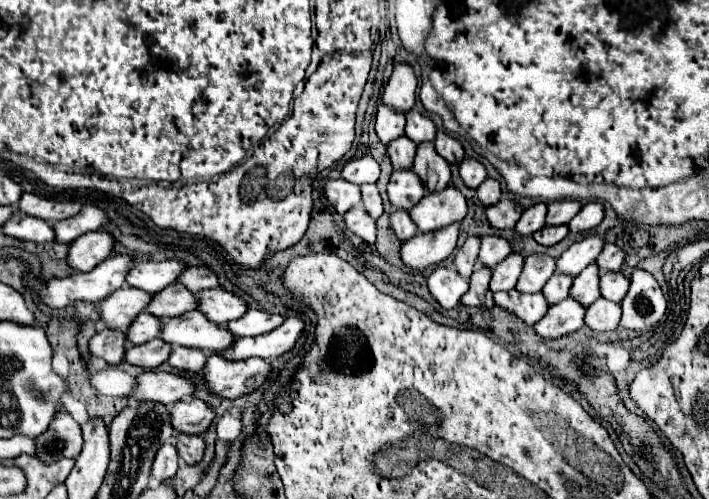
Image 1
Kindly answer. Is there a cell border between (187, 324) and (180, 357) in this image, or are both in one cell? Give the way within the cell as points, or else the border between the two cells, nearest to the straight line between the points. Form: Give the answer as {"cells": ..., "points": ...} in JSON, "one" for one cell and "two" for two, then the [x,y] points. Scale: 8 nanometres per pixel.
{"cells":"two","points":[[173,346],[179,345],[186,346],[189,348],[198,348],[199,350],[204,350],[206,353],[209,354]]}

